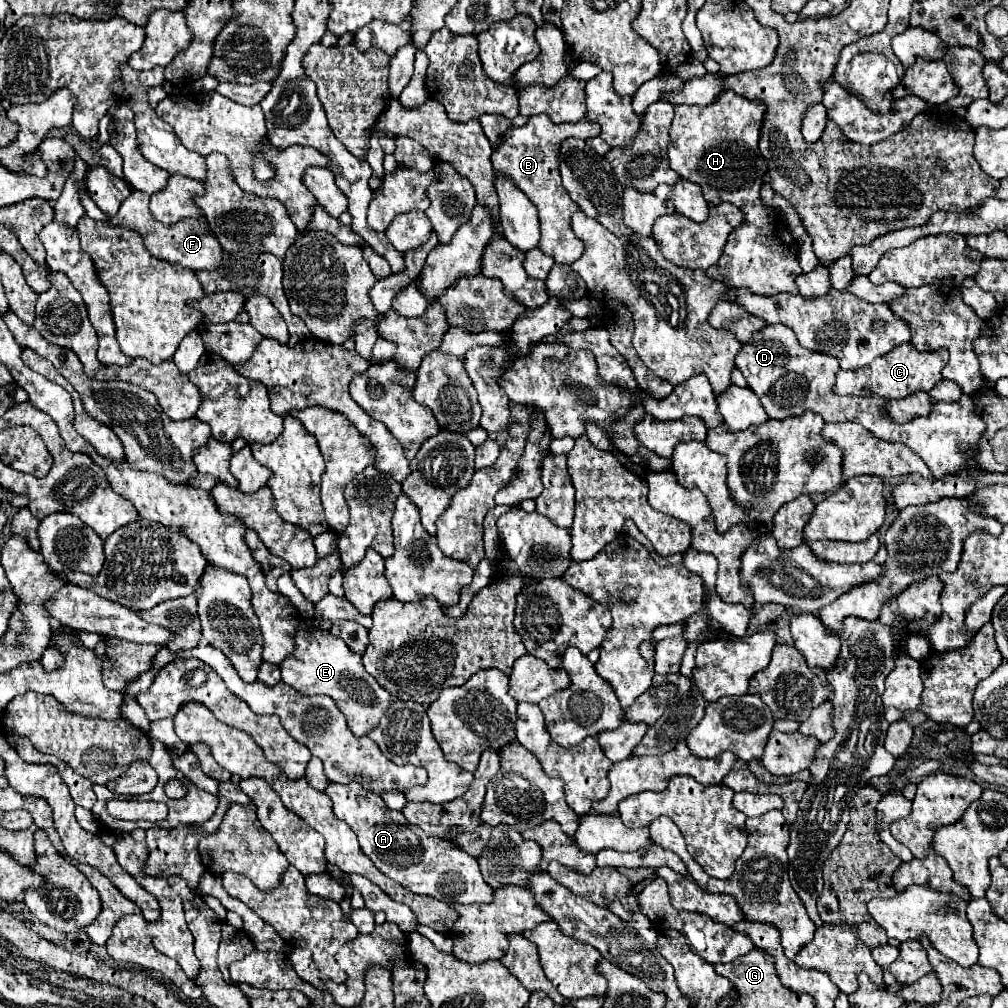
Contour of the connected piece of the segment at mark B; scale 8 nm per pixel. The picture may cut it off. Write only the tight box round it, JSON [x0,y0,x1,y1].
[491,115,599,265]

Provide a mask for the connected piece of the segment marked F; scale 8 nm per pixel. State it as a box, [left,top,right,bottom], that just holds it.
[105,191,221,271]

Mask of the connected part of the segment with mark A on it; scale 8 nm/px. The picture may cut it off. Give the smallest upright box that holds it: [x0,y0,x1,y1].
[325,783,493,903]

